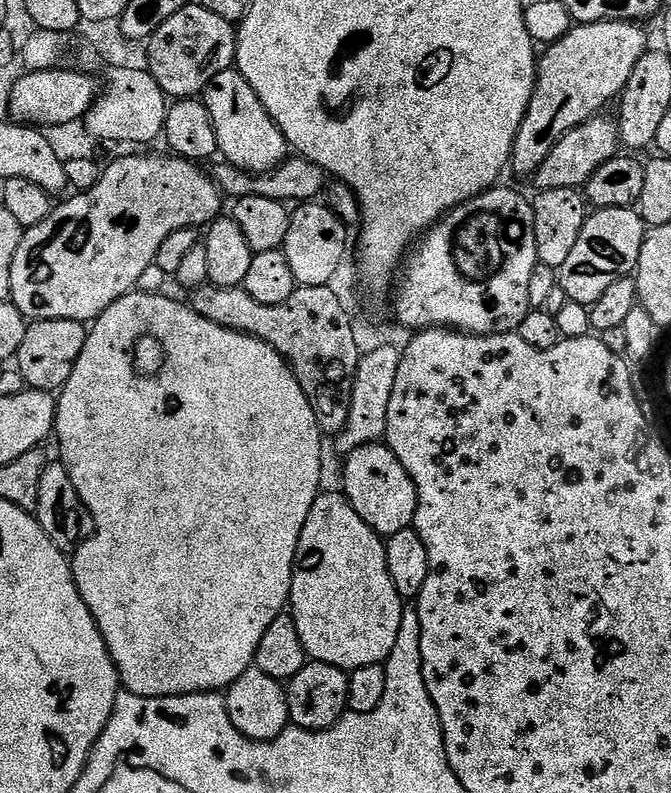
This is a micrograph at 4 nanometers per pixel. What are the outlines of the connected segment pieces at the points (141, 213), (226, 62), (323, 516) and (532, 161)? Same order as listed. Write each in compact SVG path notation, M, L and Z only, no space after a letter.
M124 156L105 167L100 181L88 192L72 194L65 204L57 203L38 226L21 235L10 266L10 300L27 320L79 320L95 322L118 298L133 291L155 265L158 246L174 230L203 229L221 215L222 193L199 163L168 156Z
M189 2L174 18L166 18L147 41L146 71L169 98L199 97L211 80L235 65L236 34L233 21L214 14L214 10L206 10L198 2Z
M336 492L321 494L314 506L310 506L306 526L302 526L292 571L290 615L298 626L298 638L302 638L302 646L312 660L338 666L350 674L362 666L384 664L390 658L406 602L394 590L390 570L386 570L385 541L354 510L347 496Z
M627 20L576 24L556 44L543 49L536 69L536 89L514 138L510 172L535 177L563 136L603 113L604 107L623 93L634 66L650 48L648 36L640 28L643 27L639 23Z

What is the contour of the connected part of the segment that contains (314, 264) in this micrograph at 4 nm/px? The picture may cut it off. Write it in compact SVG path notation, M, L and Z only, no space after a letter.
M324 202L301 203L291 209L290 215L292 221L282 251L286 262L290 262L290 270L294 270L297 285L306 288L331 285L348 252L349 225L343 224Z

